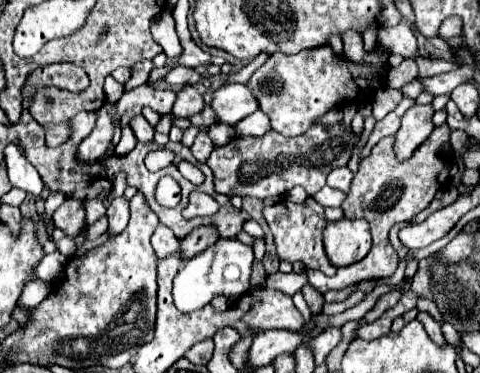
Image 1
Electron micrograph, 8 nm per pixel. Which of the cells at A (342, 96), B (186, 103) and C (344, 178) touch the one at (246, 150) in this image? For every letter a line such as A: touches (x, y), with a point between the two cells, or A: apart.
A: touches (289, 136)
B: apart
C: touches (332, 170)

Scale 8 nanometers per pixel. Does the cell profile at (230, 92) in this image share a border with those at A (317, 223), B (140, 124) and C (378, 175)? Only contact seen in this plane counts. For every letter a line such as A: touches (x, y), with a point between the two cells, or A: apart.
A: apart
B: apart
C: apart

